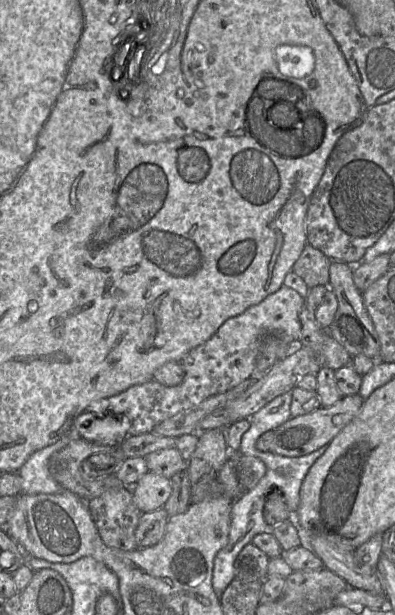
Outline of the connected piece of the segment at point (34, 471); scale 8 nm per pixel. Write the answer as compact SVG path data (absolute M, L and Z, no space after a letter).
M78 433L73 435L69 434L60 438L54 444L51 444L43 449L40 449L34 452L30 457L26 460L26 462L16 471L16 473L21 477L21 491L25 494L57 494L63 491L67 491L63 489L50 475L48 470L48 463L51 455L56 451L62 449L69 440L73 438L78 438Z

